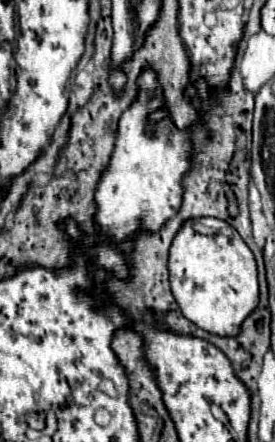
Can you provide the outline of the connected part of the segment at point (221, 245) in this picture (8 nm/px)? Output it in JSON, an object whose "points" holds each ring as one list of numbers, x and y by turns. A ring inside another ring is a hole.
{"points":[[219,218,185,222,169,250,171,290,183,312,195,326,233,338,245,318,259,306,259,280,253,252,233,226]]}

